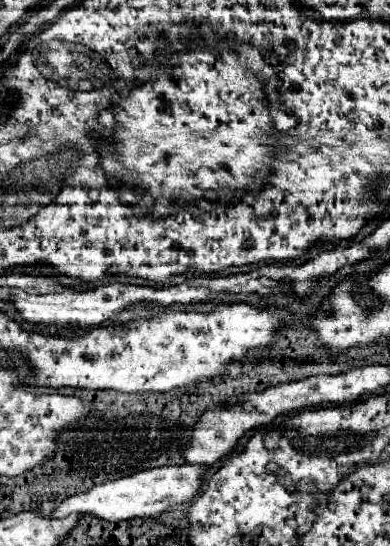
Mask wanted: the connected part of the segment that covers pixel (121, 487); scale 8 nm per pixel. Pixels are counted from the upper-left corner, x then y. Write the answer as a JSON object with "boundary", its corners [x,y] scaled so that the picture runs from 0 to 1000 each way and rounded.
{"boundary":[[[444,852],[444,855],[403,855],[403,859],[356,863],[346,870],[274,881],[274,885],[233,892],[228,899],[172,910],[131,940],[131,947],[162,951],[182,940],[238,943],[238,947],[269,951],[269,954],[331,954],[331,951],[351,951],[351,947],[397,947],[397,943],[438,932],[454,921],[490,918],[505,907],[510,877],[521,874],[521,866],[531,859],[536,859],[531,852]]]}

